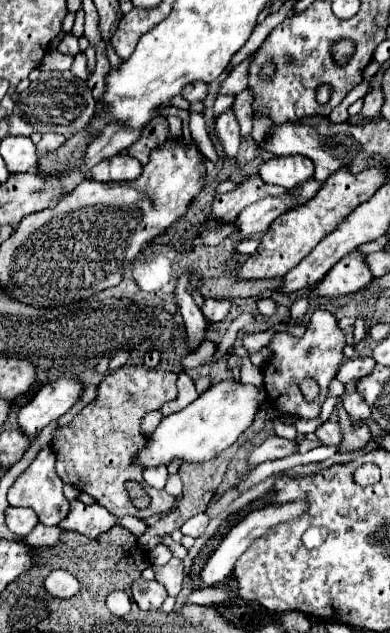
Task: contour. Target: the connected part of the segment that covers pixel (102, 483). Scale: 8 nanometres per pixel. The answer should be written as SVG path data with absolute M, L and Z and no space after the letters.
M124 366L116 372L110 372L98 384L96 392L98 396L94 402L90 402L68 426L54 432L52 450L56 454L58 476L78 490L88 492L116 518L124 518L128 514L144 520L152 514L170 510L176 502L176 498L170 494L150 494L152 504L146 510L136 510L128 498L124 482L144 482L142 470L132 464L134 452L146 442L140 432L140 420L146 412L158 410L162 404L176 398L176 374L142 366Z

